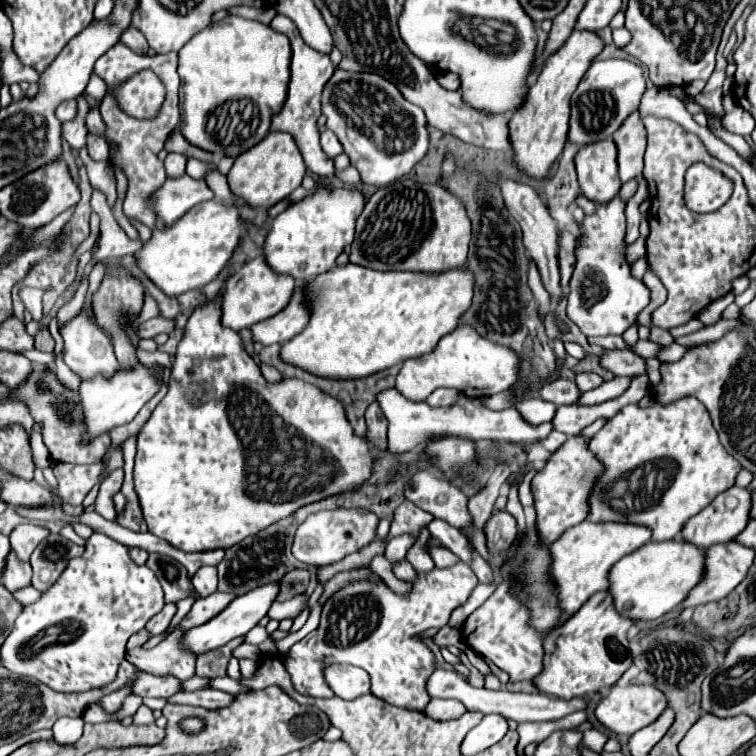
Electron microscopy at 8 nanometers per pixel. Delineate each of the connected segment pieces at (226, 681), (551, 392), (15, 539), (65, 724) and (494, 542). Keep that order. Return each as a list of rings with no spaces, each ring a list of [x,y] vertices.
[[[228,676],[224,678],[212,678],[212,684],[210,688],[216,688],[216,690],[224,690],[228,694],[240,694],[240,692],[248,692],[248,688],[242,688],[242,684],[238,680],[232,680]]]
[[[556,380],[552,384],[546,384],[538,390],[538,396],[546,402],[552,402],[556,406],[562,406],[562,404],[574,404],[576,398],[580,396],[580,390],[576,386],[576,382],[570,382],[570,380]]]
[[[24,522],[20,526],[14,528],[14,532],[10,534],[10,544],[12,544],[12,550],[18,554],[20,560],[28,560],[30,554],[34,552],[34,548],[50,534],[48,528],[40,526],[40,524],[34,524],[34,522]]]
[[[60,718],[54,724],[54,740],[60,744],[74,744],[82,736],[84,720],[82,718]]]
[[[494,512],[494,516],[484,526],[488,548],[498,556],[502,550],[506,550],[518,536],[516,520],[508,512]]]

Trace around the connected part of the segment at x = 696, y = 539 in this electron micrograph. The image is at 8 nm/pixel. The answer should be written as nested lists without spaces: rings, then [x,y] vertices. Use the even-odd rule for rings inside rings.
[[[734,486],[726,492],[722,492],[720,496],[716,496],[716,500],[712,500],[712,504],[708,508],[704,508],[700,514],[696,514],[692,520],[688,520],[684,530],[680,532],[680,536],[686,542],[692,542],[700,548],[708,548],[718,542],[734,540],[746,528],[746,524],[750,520],[750,510],[752,510],[752,490]]]

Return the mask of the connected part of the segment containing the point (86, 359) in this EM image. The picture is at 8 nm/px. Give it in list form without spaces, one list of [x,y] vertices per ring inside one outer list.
[[[74,316],[60,334],[66,350],[62,360],[80,378],[92,378],[96,374],[112,376],[118,370],[110,338],[100,332],[88,316]]]

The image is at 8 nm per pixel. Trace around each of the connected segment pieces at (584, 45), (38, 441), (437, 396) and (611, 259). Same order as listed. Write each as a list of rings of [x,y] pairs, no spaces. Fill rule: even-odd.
[[[574,30],[560,50],[556,50],[542,66],[538,78],[528,88],[528,96],[518,112],[510,118],[510,142],[514,150],[516,166],[534,178],[544,178],[550,166],[556,162],[566,144],[568,118],[570,118],[570,96],[578,88],[584,72],[590,68],[592,60],[602,52],[604,42],[594,32]]]
[[[34,424],[34,432],[32,432],[32,438],[30,438],[30,446],[32,446],[32,460],[34,460],[34,466],[44,470],[50,466],[50,454],[42,442],[42,436],[40,436],[40,426]]]
[[[436,388],[436,390],[426,398],[426,402],[428,402],[430,406],[450,406],[450,404],[454,404],[458,398],[460,398],[460,392],[454,390],[454,388]]]
[[[614,196],[610,202],[602,204],[596,214],[586,216],[582,224],[582,238],[576,252],[578,262],[570,280],[566,312],[586,336],[622,336],[624,330],[636,322],[638,312],[650,302],[650,290],[644,282],[632,278],[630,264],[624,260],[624,208],[626,202],[620,196]]]

